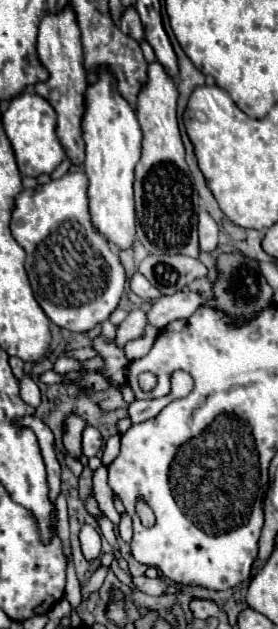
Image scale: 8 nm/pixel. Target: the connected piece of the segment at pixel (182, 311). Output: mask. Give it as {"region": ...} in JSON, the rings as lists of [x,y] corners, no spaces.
{"region":[[[180,290],[172,296],[162,296],[152,304],[152,308],[148,312],[148,324],[162,330],[172,320],[188,318],[192,312],[196,312],[208,300],[212,300],[212,296],[206,296],[202,292],[192,292],[192,290]]]}

